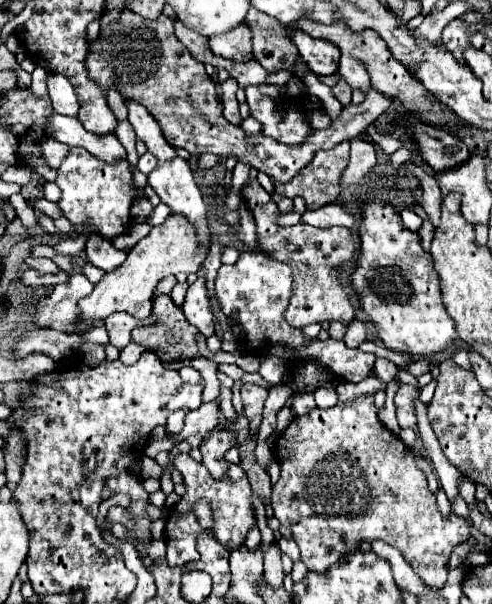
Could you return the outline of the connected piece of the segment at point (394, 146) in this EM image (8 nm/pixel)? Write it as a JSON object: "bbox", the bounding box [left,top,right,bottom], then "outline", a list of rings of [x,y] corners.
{"bbox":[367,124,402,155],"outline":[[[373,124],[369,125],[367,129],[372,140],[389,155],[393,154],[402,145],[402,140],[378,133]]]}

